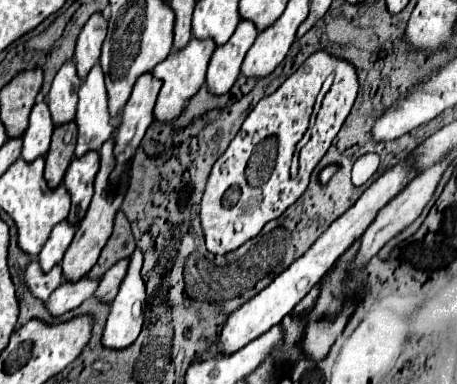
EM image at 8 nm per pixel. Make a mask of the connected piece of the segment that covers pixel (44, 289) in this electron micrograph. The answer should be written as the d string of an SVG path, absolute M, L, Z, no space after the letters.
M32 259L28 263L28 267L24 269L24 283L36 299L46 301L50 297L50 293L62 283L60 265L56 269L52 269L52 273L40 273L40 265L36 265L36 259Z

